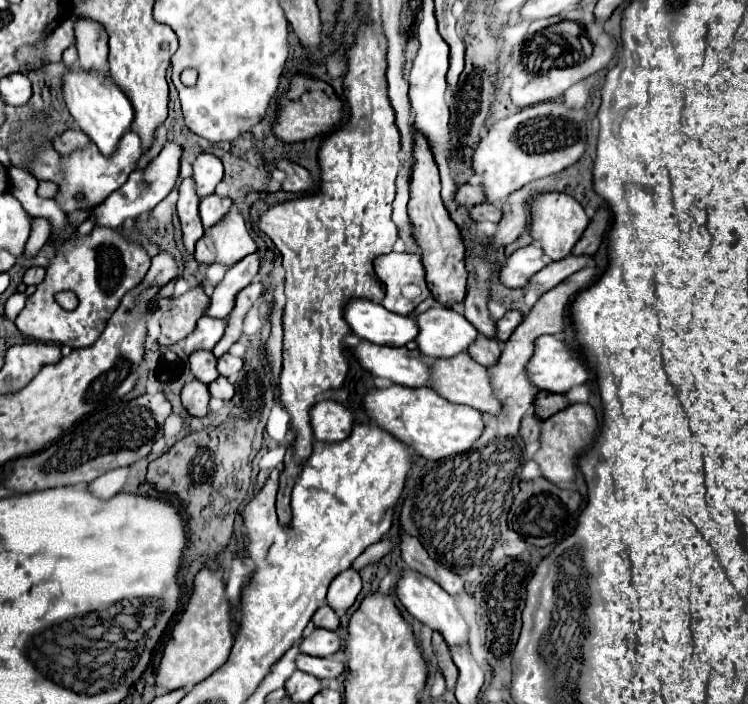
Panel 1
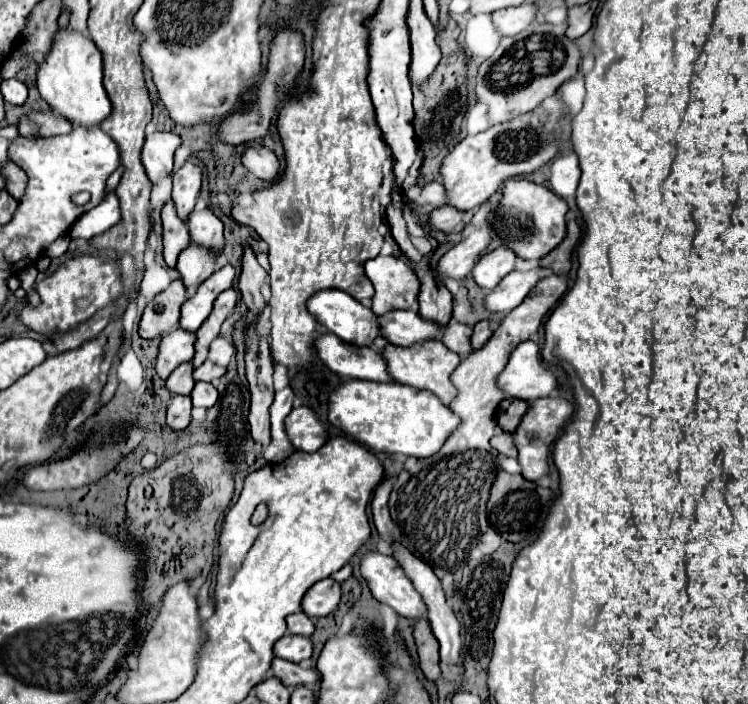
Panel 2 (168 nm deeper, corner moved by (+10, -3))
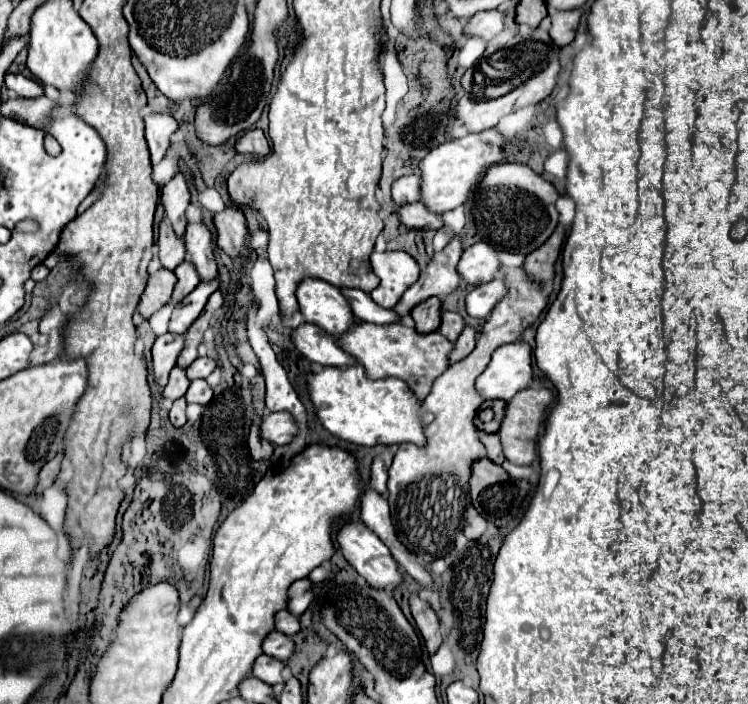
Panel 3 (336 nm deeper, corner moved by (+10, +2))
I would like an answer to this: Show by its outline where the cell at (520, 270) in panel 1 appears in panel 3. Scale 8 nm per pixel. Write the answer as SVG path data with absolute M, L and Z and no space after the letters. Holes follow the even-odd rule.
M476 243L464 249L456 269L460 277L470 285L476 285L480 281L490 281L496 277L500 269L498 251L494 251L488 243Z

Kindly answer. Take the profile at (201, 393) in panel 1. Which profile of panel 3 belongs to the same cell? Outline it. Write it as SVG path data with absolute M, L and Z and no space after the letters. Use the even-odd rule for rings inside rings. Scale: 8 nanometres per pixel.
M184 397L174 401L174 405L170 409L170 421L174 427L182 427L186 423L186 399Z

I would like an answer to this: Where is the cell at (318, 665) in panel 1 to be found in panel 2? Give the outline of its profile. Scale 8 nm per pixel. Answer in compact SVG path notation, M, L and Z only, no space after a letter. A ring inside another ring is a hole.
M282 658L272 660L272 670L274 670L274 676L280 678L290 688L320 682L320 674L316 668L302 668L300 664L290 662L290 660L282 660Z

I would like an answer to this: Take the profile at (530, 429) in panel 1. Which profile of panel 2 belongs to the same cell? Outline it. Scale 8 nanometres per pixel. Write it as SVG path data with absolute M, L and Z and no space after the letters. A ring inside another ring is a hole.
M500 432L500 434L496 434L492 440L490 440L490 444L494 444L494 448L500 452L500 454L506 454L506 456L512 456L512 458L516 458L518 456L518 448L516 448L516 444L514 444L514 436L512 436L512 432Z

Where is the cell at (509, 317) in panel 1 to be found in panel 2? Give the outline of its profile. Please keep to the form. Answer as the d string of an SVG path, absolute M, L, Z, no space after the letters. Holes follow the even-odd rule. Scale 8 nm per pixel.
M482 320L474 326L474 334L472 334L472 348L478 350L482 348L482 344L486 344L492 336L492 328L490 328L490 320Z

